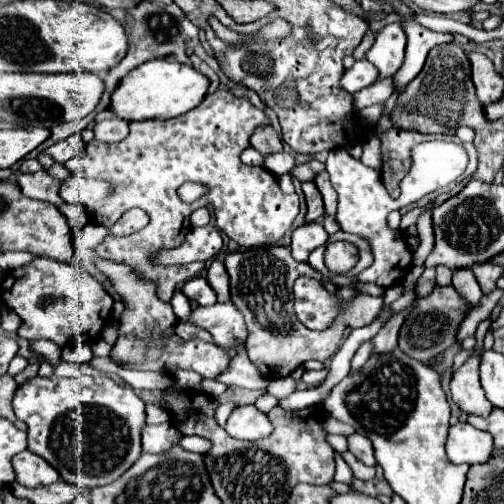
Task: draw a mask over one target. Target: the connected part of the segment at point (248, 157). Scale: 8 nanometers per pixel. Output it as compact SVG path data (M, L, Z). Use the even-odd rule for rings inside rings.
M247 147L247 149L241 153L241 161L243 161L245 165L263 165L261 159L263 159L263 155L261 155L257 149L253 149L253 147Z

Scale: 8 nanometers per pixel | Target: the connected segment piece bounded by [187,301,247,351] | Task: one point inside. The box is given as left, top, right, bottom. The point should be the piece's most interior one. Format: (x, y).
(222, 320)

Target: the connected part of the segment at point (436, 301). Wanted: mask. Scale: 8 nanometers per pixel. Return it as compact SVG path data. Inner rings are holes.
M435 287L427 297L417 299L417 303L411 307L411 311L405 317L405 323L399 331L399 349L409 355L411 359L417 359L421 363L427 363L433 355L443 353L445 349L453 347L455 343L455 331L465 317L467 303L459 297L455 287Z

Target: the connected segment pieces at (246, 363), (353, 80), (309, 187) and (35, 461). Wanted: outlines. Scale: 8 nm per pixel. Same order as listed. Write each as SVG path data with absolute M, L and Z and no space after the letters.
M237 349L227 371L217 377L217 381L225 385L237 385L245 389L267 389L269 381L263 379L257 371L257 367L249 361L245 349Z
M363 59L363 61L355 61L355 65L349 71L345 71L341 79L341 87L345 87L349 93L355 93L373 85L377 79L379 79L377 67L373 67L373 63L369 63L367 59Z
M309 181L309 183L303 183L301 189L303 189L305 201L307 201L307 215L305 215L305 221L317 221L319 217L325 215L321 193L317 191L315 183L311 183L311 181Z
M27 449L13 457L13 471L17 475L17 481L31 489L51 485L59 479L57 471L49 463L45 463L45 459L41 459L39 455L33 455Z

